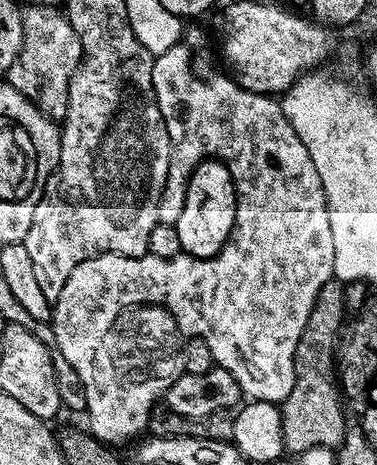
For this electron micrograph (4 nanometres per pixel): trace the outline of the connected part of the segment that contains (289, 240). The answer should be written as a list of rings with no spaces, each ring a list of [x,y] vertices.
[[[181,43],[170,47],[170,51],[162,51],[152,62],[152,78],[154,79],[154,95],[158,99],[158,107],[164,116],[164,122],[169,129],[172,140],[170,151],[170,167],[166,172],[166,187],[163,197],[159,201],[158,223],[162,225],[176,225],[182,215],[182,208],[186,199],[186,187],[189,186],[190,175],[200,166],[205,159],[223,161],[224,166],[230,171],[232,182],[236,184],[236,215],[235,223],[227,243],[213,257],[194,257],[181,254],[178,257],[157,257],[145,255],[142,257],[119,257],[114,251],[105,251],[78,263],[74,271],[70,271],[70,279],[66,279],[66,287],[62,287],[62,295],[54,302],[51,326],[56,336],[56,345],[66,355],[70,367],[78,371],[78,379],[82,379],[82,387],[86,391],[84,409],[88,413],[87,428],[92,436],[104,442],[109,447],[120,447],[123,441],[131,437],[139,438],[148,425],[148,416],[152,408],[167,393],[182,372],[182,346],[191,337],[200,337],[210,347],[212,360],[219,367],[230,371],[235,382],[238,383],[245,398],[253,401],[270,401],[283,403],[286,395],[294,387],[294,351],[298,347],[298,339],[306,327],[306,319],[310,319],[310,311],[314,307],[314,299],[318,299],[318,291],[322,291],[325,283],[334,277],[334,234],[330,232],[330,215],[328,204],[324,198],[322,179],[318,175],[318,167],[314,167],[314,159],[310,159],[310,151],[306,151],[306,143],[298,139],[294,127],[290,127],[290,119],[286,119],[284,105],[275,96],[267,93],[251,93],[246,91],[235,81],[224,77],[212,77],[203,81],[192,70],[194,54],[187,44]]]

